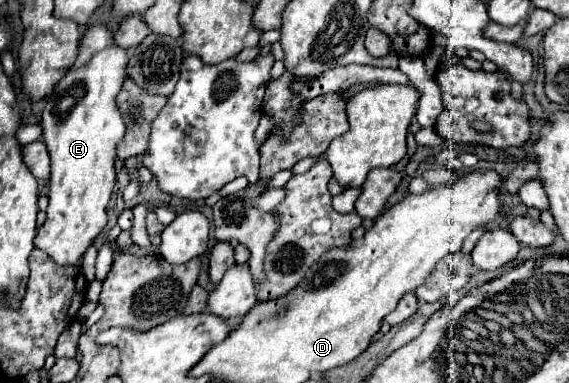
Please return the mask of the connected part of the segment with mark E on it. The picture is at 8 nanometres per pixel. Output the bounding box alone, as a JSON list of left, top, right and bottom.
[35,24,127,266]

